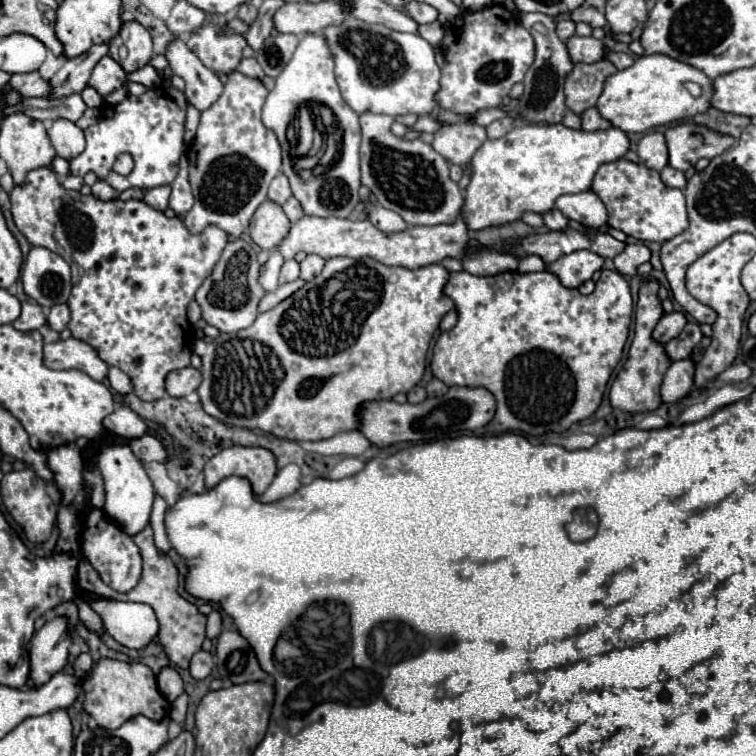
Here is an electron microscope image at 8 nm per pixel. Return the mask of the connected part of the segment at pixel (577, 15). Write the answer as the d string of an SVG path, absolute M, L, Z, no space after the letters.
M580 7L580 9L576 9L576 11L572 11L572 15L570 15L574 21L586 21L586 23L590 23L594 29L596 27L606 27L606 19L604 19L604 15L598 11L598 9L594 9L594 7Z

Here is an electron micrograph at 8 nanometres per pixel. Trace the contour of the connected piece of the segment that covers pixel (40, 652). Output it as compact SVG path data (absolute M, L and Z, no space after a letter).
M54 617L36 631L30 647L30 675L38 685L50 681L50 677L64 669L68 663L68 649L72 637L66 617Z

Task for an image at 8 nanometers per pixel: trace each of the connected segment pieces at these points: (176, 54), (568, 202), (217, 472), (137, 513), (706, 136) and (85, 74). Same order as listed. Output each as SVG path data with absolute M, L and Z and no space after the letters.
M176 39L168 45L166 59L174 75L186 81L186 101L194 105L198 111L208 109L222 93L222 81L216 73L210 73L198 61L198 57L186 47L186 39Z
M592 191L562 195L556 199L556 207L572 221L582 223L588 229L606 225L606 207L600 197Z
M234 445L222 449L204 465L204 483L206 489L212 489L226 477L246 477L254 489L254 495L260 497L276 477L276 471L276 457L268 449Z
M104 441L98 455L98 469L104 477L104 487L106 487L104 511L108 513L108 517L116 521L116 525L124 533L142 531L150 521L150 511L154 501L154 487L142 463L136 459L136 455L128 445L112 445L110 441Z
M684 123L666 131L666 143L670 153L668 165L686 171L702 157L712 159L720 155L724 149L734 145L734 139L728 135L720 135L708 127Z
M108 43L92 45L86 53L68 59L66 65L50 79L50 85L54 87L54 93L50 97L66 97L72 93L82 93L82 89L88 85L94 65L104 55L108 55Z

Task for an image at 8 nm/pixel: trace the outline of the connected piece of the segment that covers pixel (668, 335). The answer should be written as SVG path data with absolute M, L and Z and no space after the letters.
M672 311L672 313L664 315L664 317L658 321L658 325L654 327L652 337L654 337L654 341L658 341L660 345L666 345L670 339L674 339L674 337L680 335L680 331L684 329L684 325L686 325L686 317L684 317L682 313L678 313L678 311Z

